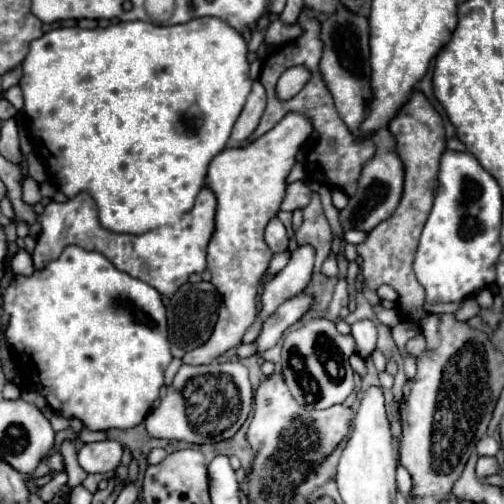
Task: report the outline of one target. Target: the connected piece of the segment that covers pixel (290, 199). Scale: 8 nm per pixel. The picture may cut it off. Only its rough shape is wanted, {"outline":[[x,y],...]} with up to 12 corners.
{"outline":[[294,181],[286,189],[282,211],[304,209],[312,191],[304,181]]}

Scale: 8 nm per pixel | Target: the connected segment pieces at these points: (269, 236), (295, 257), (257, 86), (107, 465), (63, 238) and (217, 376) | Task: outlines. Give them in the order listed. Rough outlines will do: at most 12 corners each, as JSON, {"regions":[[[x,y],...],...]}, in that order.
{"regions":[[[274,217],[266,227],[266,243],[272,253],[288,251],[290,237]],[[298,245],[288,265],[264,285],[262,307],[242,343],[256,341],[262,321],[304,291],[314,247]],[[254,81],[252,93],[232,129],[230,145],[242,145],[258,127],[266,91]],[[106,439],[86,443],[78,463],[86,473],[120,465],[122,445]],[[208,187],[182,229],[124,235],[100,227],[80,193],[38,219],[34,267],[66,245],[172,297],[206,269],[216,197]],[[242,363],[182,365],[152,437],[230,439],[252,403]]]}

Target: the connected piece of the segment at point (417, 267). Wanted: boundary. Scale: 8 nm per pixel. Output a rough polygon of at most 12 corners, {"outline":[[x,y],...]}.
{"outline":[[446,149],[414,273],[426,301],[490,287],[502,195]]}

